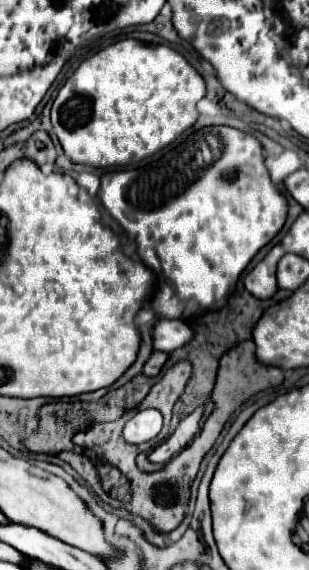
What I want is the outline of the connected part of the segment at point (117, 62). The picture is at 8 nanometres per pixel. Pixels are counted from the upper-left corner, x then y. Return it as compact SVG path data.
M137 39L117 41L93 57L85 59L65 81L51 107L53 131L73 163L91 167L113 167L137 163L175 141L185 129L195 125L197 103L205 97L203 77L189 61L167 45L147 45Z

